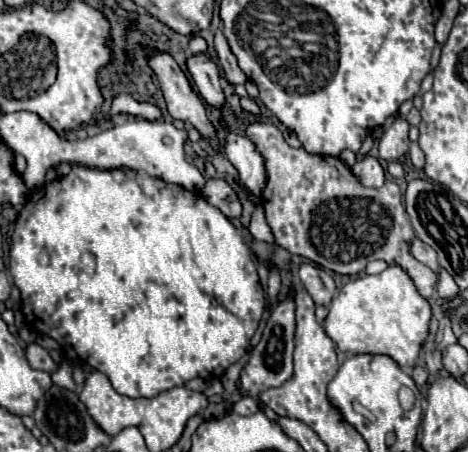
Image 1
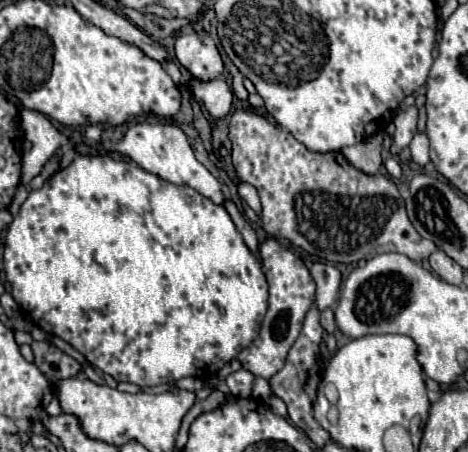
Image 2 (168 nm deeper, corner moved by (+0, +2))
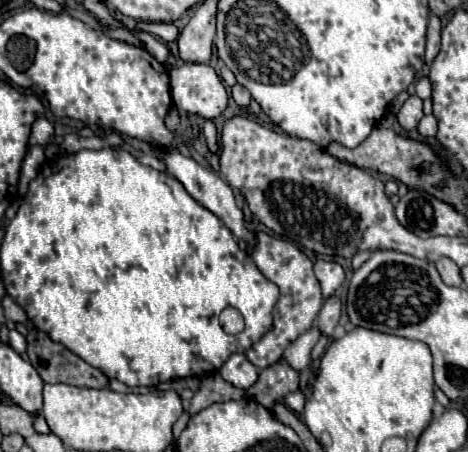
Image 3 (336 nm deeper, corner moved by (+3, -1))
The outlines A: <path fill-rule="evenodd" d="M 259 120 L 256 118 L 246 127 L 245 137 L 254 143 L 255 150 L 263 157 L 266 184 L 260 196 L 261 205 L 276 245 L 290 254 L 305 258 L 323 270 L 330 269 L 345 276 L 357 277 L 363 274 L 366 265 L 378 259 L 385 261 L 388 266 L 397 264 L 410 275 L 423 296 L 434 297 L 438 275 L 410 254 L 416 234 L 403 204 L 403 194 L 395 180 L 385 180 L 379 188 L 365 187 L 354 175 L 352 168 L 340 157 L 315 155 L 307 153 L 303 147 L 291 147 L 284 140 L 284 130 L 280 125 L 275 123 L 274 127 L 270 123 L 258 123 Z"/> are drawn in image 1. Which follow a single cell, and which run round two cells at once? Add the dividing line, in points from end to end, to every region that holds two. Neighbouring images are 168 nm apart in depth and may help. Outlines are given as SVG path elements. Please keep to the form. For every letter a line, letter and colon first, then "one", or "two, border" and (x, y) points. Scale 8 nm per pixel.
A: one

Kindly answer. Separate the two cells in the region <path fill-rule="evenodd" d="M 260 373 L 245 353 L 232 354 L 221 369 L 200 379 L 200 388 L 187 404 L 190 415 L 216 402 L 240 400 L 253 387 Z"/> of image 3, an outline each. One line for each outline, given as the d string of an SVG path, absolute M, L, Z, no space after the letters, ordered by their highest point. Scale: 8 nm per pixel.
M245 353L232 354L221 369L219 375L236 388L248 391L259 379L260 373Z
M217 371L200 379L200 388L186 407L192 415L216 402L240 400L246 396L245 389L236 388L233 384L226 382Z

